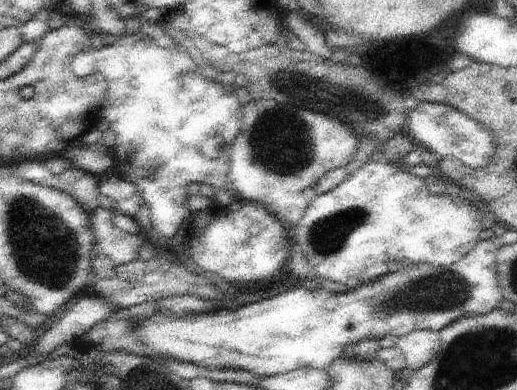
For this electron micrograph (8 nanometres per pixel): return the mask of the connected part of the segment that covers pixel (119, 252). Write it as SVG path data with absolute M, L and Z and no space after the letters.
M98 206L94 212L93 230L96 236L96 251L109 255L116 265L135 260L141 239L117 227L113 218L118 215L114 209Z

